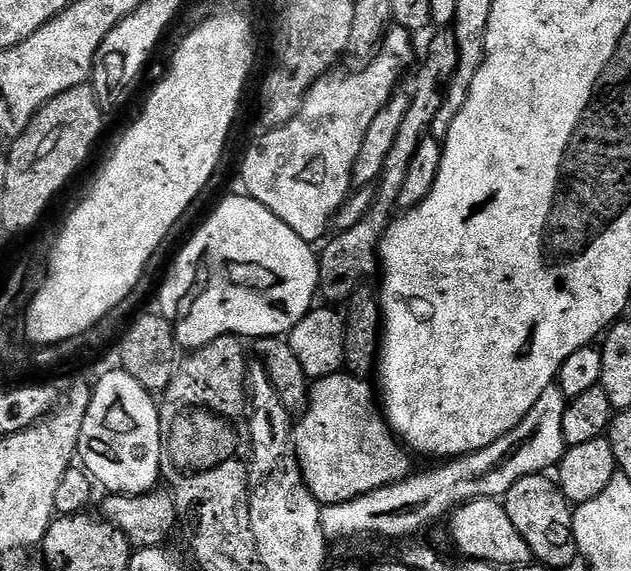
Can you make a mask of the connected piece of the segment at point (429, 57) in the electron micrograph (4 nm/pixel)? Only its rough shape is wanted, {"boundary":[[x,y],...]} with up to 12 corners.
{"boundary":[[441,30],[387,154],[373,207],[320,249],[319,292],[348,301],[378,271],[407,166],[457,70]]}

